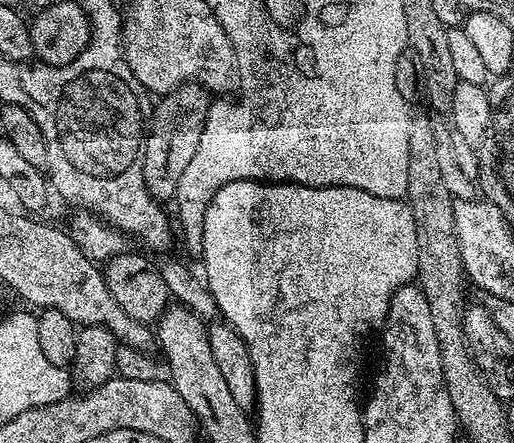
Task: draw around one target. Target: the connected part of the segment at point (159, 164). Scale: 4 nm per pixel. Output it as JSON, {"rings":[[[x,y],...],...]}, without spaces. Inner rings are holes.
{"rings":[[[183,84],[169,94],[161,95],[158,102],[148,114],[146,127],[146,141],[142,143],[142,172],[147,184],[150,197],[159,203],[173,199],[178,192],[178,183],[184,176],[184,168],[188,168],[188,160],[192,160],[192,152],[196,152],[196,144],[200,144],[202,126],[206,123],[206,111],[208,109],[207,91],[198,84]]]}

